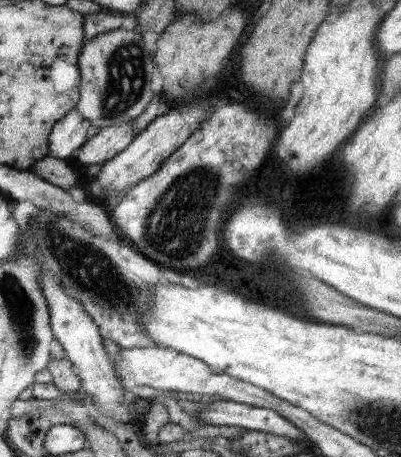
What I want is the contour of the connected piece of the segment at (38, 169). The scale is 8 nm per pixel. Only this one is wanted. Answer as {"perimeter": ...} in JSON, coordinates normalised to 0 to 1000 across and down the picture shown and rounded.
{"perimeter":[[[117,341],[95,350],[77,363],[75,372],[107,394],[165,418],[182,411],[187,403],[197,403],[197,394],[207,389],[202,381],[192,381],[182,372],[182,363],[167,359],[162,348],[132,341]]]}

